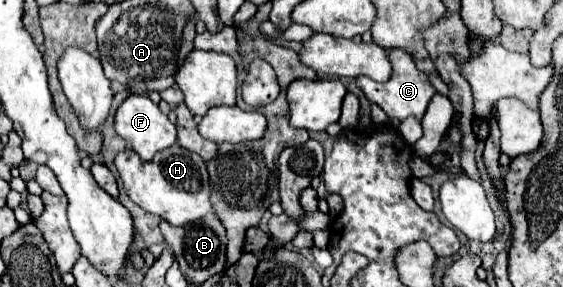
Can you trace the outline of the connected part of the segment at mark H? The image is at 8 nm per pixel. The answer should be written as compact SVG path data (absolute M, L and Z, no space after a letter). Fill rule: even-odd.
M173 144L157 152L151 162L143 162L141 158L137 158L137 154L131 154L133 150L119 152L115 156L115 166L119 170L123 190L145 212L157 214L173 226L185 226L213 212L213 206L209 202L207 166L195 152L189 152L179 144Z

